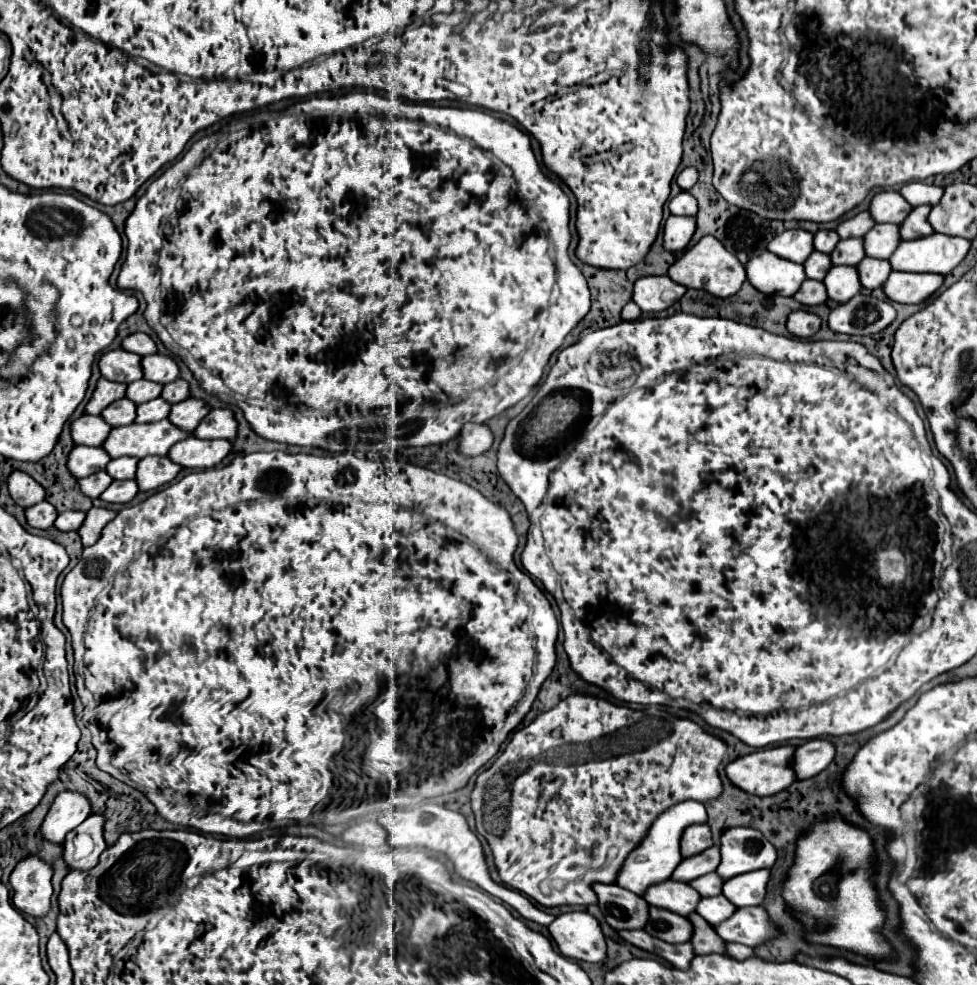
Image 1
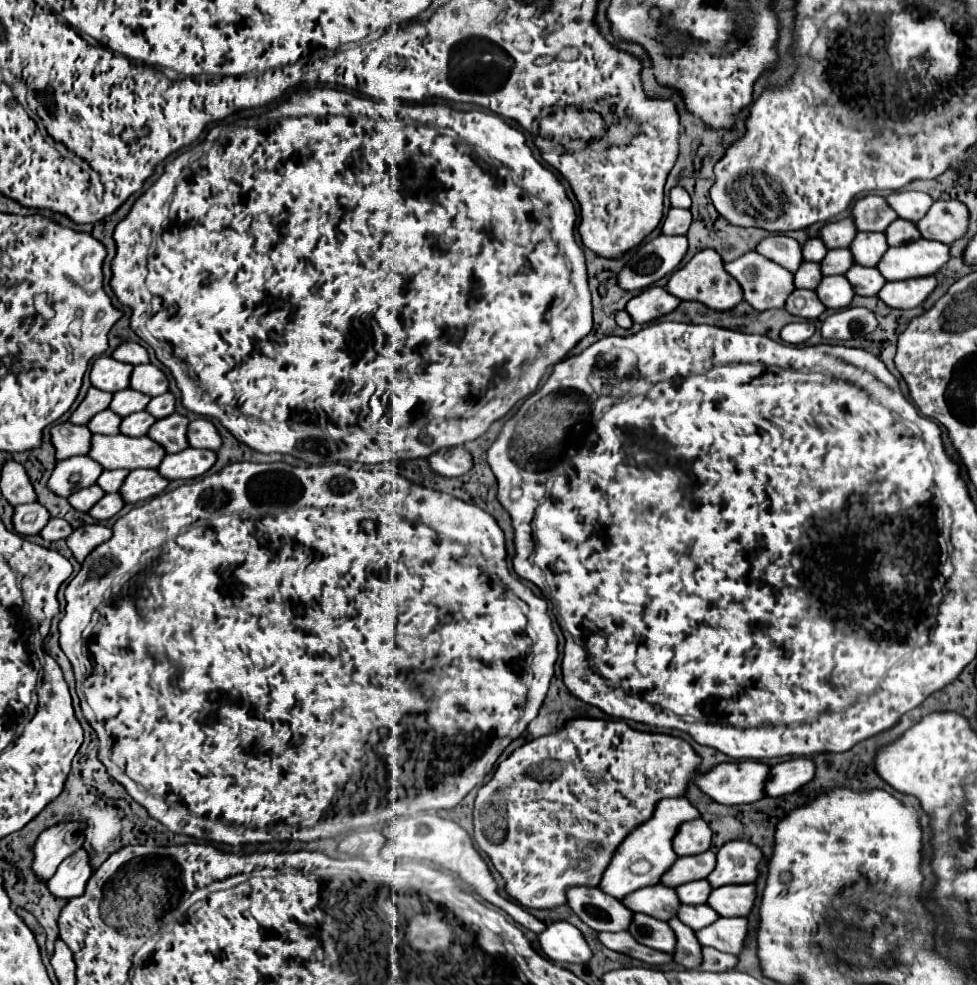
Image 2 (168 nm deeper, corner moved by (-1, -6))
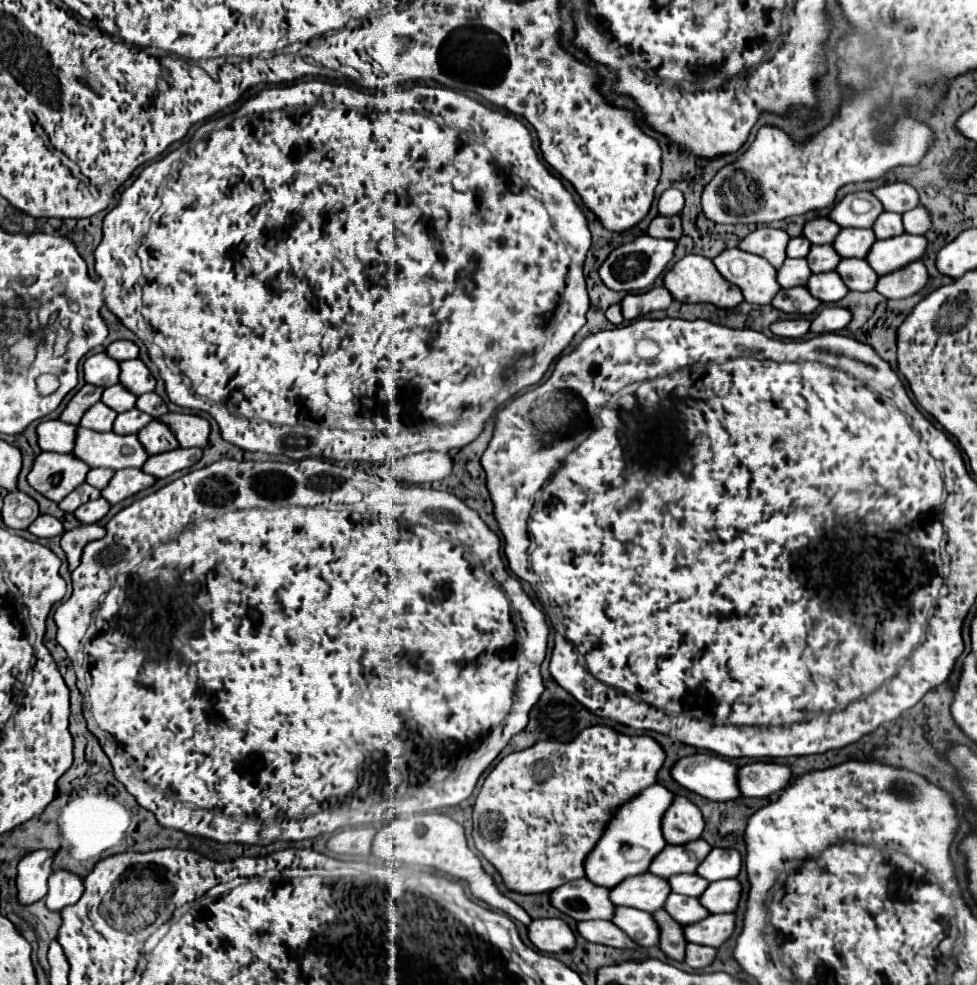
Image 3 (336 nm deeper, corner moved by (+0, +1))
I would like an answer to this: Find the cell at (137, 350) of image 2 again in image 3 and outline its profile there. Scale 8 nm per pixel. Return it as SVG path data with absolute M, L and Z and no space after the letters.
M117 340L117 342L111 342L107 346L107 354L111 358L115 358L117 362L123 362L123 360L131 360L131 358L137 358L139 356L139 348L137 344L133 344L131 340Z

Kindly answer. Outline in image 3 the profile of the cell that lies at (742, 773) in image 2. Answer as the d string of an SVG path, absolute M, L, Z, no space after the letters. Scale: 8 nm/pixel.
M715 754L681 758L671 774L681 786L709 800L735 800L741 796L739 766Z

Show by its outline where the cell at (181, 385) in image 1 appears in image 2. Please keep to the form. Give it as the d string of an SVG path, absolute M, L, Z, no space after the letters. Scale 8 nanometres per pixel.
M164 393L164 395L158 395L154 399L150 399L146 411L156 417L156 419L162 419L162 417L168 417L174 413L174 395L172 393Z

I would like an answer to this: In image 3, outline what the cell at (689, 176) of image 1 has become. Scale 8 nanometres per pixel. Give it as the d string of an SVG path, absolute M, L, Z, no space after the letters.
M669 188L659 198L659 214L665 214L665 216L679 214L683 210L683 204L685 204L683 194L677 188Z

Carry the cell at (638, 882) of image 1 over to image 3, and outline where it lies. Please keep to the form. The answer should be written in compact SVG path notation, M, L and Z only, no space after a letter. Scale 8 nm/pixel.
M655 784L643 790L641 796L635 796L627 806L621 806L615 818L609 822L603 838L597 842L595 850L585 860L585 876L591 878L597 886L615 888L625 878L645 874L653 858L667 846L661 830L661 818L667 808L673 804L675 794L669 792L665 786Z

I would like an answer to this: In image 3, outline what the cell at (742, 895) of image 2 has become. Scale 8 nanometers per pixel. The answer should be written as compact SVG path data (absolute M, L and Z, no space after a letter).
M717 880L709 884L709 888L703 892L699 900L703 902L703 906L707 906L711 914L715 912L719 914L719 912L735 912L739 898L741 898L739 880Z

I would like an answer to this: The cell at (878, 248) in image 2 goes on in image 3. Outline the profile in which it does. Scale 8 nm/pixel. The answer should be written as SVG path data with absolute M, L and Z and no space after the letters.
M843 228L833 246L841 258L865 258L875 244L875 232L863 228Z

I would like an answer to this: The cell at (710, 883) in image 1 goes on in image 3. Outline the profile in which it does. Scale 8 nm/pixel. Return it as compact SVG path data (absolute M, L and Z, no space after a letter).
M699 874L673 876L673 878L669 878L669 884L671 884L673 892L683 894L683 896L695 896L695 898L699 898L705 892L705 888L709 886L709 882L705 878L701 878Z

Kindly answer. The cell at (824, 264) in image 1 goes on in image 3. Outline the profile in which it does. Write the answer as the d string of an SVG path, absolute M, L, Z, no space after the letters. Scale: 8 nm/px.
M787 258L787 262L783 262L783 266L777 270L781 288L805 286L809 276L811 276L811 268L805 258Z

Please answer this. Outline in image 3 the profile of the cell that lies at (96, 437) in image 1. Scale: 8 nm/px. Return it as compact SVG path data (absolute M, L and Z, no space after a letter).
M45 420L37 426L37 436L39 436L41 450L67 454L67 452L73 452L77 426L65 424L61 420Z

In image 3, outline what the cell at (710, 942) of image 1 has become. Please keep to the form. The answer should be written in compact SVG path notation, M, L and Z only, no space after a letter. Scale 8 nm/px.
M665 910L655 912L653 918L659 922L659 930L661 930L659 948L669 958L673 958L677 962L683 962L685 960L685 948L687 948L687 940L683 936L683 926L679 922L675 922Z

